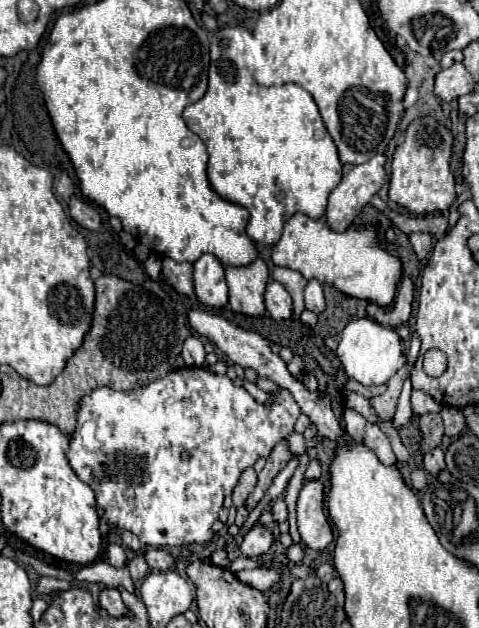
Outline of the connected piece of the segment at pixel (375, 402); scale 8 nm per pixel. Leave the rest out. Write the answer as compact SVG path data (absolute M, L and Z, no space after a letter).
M407 362L393 378L391 378L391 388L387 388L385 394L381 396L375 396L371 398L371 406L377 410L377 414L383 418L383 420L391 420L393 414L395 414L395 406L397 406L397 400L399 400L399 394L401 394L401 386L403 386L405 380L411 376L411 370L413 370L414 364Z

